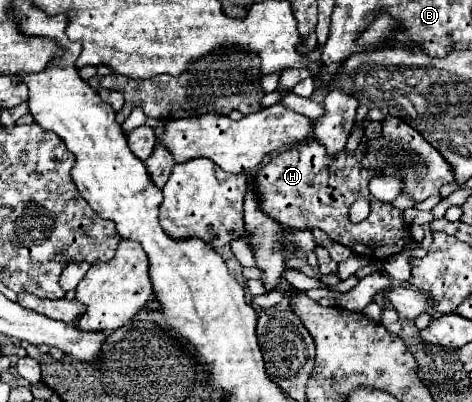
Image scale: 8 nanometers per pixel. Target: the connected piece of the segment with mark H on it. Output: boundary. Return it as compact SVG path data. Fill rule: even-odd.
M313 137L301 141L289 151L275 155L251 177L251 185L259 197L261 211L285 227L323 229L333 241L343 243L355 253L369 259L387 259L389 255L401 253L415 243L409 225L403 223L401 211L391 203L381 203L371 197L367 183L373 173L365 171L359 165L361 157L361 149L357 149L355 155L341 151L335 157L327 157L325 147ZM357 199L367 199L371 203L371 213L365 221L353 225L349 221L349 209Z

